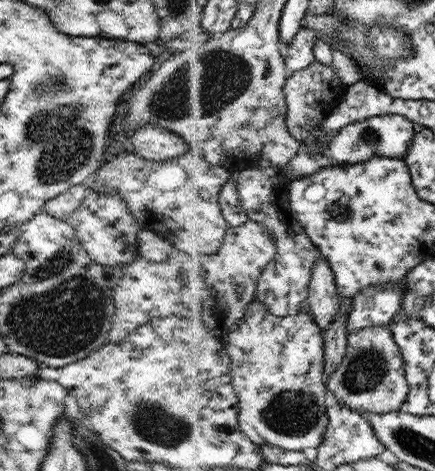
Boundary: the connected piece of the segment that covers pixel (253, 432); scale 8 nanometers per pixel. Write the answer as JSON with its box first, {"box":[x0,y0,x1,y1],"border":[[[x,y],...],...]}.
{"box":[225,300,330,450],"border":[[[256,300],[249,308],[247,316],[242,318],[238,322],[238,327],[228,335],[225,343],[228,347],[230,356],[233,362],[233,384],[237,388],[238,395],[241,398],[241,425],[242,430],[246,434],[250,435],[251,439],[254,439],[254,442],[257,442],[259,445],[270,444],[274,446],[280,446],[286,448],[286,450],[306,450],[306,448],[320,448],[326,440],[326,432],[328,432],[328,426],[330,426],[330,415],[328,408],[328,390],[329,384],[327,384],[326,379],[326,337],[324,334],[324,329],[322,325],[317,322],[317,319],[311,314],[311,312],[306,311],[304,306],[302,312],[297,316],[290,316],[290,318],[276,318],[278,322],[272,322],[272,314],[268,310],[268,307],[265,303]]]}

